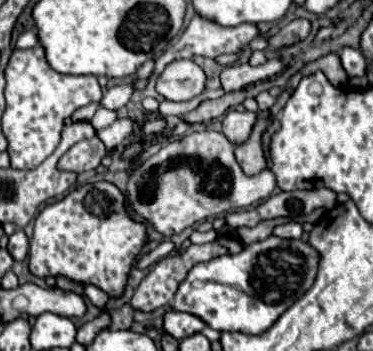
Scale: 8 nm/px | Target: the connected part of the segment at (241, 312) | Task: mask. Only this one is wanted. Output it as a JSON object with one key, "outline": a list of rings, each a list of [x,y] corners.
{"outline":[[[270,235],[268,239],[264,241],[258,241],[258,243],[252,243],[248,245],[242,253],[264,253],[264,297],[252,297],[252,293],[244,293],[242,289],[238,289],[240,285],[240,271],[248,277],[248,269],[240,269],[238,265],[240,263],[246,263],[246,261],[240,261],[244,259],[246,255],[222,255],[222,257],[216,257],[212,261],[206,261],[206,263],[198,263],[194,265],[194,269],[190,269],[190,273],[186,275],[186,279],[182,281],[182,285],[178,287],[170,307],[172,311],[182,311],[182,313],[190,313],[190,315],[196,315],[200,317],[208,327],[216,329],[216,331],[240,331],[240,333],[248,333],[248,335],[258,335],[258,333],[264,333],[266,329],[272,327],[272,323],[290,307],[294,305],[294,301],[304,295],[314,279],[316,279],[316,271],[318,271],[318,251],[314,247],[310,247],[308,243],[300,241],[300,239],[280,239],[280,237],[274,237]]]}

